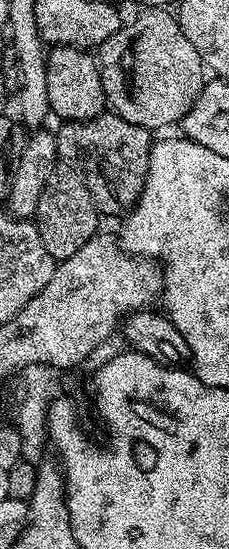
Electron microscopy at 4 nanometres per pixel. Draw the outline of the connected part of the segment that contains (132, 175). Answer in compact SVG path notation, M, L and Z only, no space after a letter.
M113 111L103 112L90 121L67 121L60 127L56 130L58 158L80 173L97 204L98 214L118 218L128 214L145 186L150 130L129 123Z

